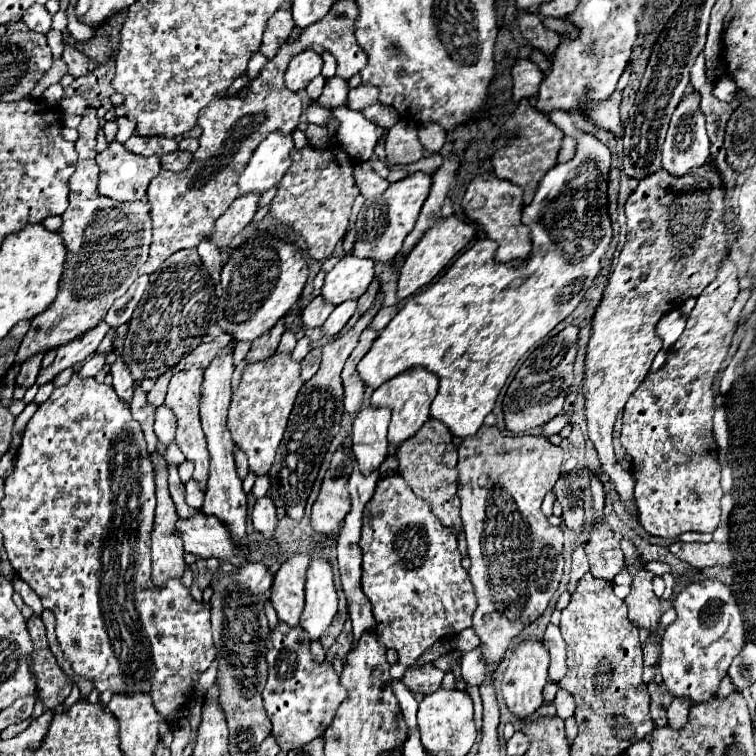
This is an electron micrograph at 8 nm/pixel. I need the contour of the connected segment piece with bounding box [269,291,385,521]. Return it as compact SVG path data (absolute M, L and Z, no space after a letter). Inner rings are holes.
M379 291L371 309L365 311L345 335L335 337L331 343L327 343L323 347L323 359L321 359L319 371L309 381L305 381L303 389L299 389L299 393L297 393L283 441L277 449L273 467L269 471L269 477L271 477L269 493L275 501L275 505L279 509L283 509L287 515L291 515L291 519L295 519L295 521L299 521L303 517L305 501L307 501L309 491L313 487L313 481L317 477L319 465L321 465L333 437L339 433L341 415L343 415L343 385L341 385L343 365L345 365L347 357L351 355L351 351L355 349L361 331L371 323L371 319L379 311L383 297L385 297L383 291Z

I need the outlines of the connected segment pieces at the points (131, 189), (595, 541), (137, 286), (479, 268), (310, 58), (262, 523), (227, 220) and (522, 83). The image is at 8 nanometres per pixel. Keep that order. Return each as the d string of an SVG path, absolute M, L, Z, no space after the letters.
M113 141L103 153L99 153L95 157L97 165L99 165L99 187L97 191L109 199L115 201L135 201L135 199L143 199L147 193L149 183L159 175L161 171L161 163L157 155L151 157L139 157L133 155L131 151L127 151L119 141Z
M599 525L595 531L591 531L585 551L595 577L611 581L625 565L619 541L615 541L615 535L607 525Z
M141 275L141 277L131 285L131 289L111 305L111 309L109 309L107 315L105 315L105 321L107 321L111 327L119 327L121 323L127 323L127 321L131 319L131 313L133 313L133 309L137 307L139 299L141 299L141 295L143 295L143 291L145 291L145 287L147 287L147 283L149 283L149 277L147 277L147 275Z
M553 111L549 119L557 121L559 127L567 127L567 135L577 141L577 147L573 159L551 167L541 177L533 201L521 211L521 221L529 227L533 245L527 259L497 263L494 259L497 242L489 238L479 239L469 251L455 259L437 283L413 295L403 305L391 323L379 333L369 353L359 361L359 375L363 383L373 389L417 365L435 373L439 377L439 393L431 403L431 417L445 423L453 435L463 439L475 435L483 425L483 419L493 411L495 399L521 355L575 311L585 291L593 285L593 279L601 269L601 257L613 237L607 213L607 179L611 169L609 149L595 135L579 131L571 123L569 113Z
M307 49L307 51L295 55L285 71L287 89L291 89L291 91L305 89L309 85L309 81L321 73L321 65L323 65L323 61L315 51Z
M269 495L257 499L253 513L251 513L251 521L253 521L253 527L257 531L261 531L265 537L273 535L273 531L277 527L277 515L275 515L275 505Z
M245 195L245 197L237 197L231 207L215 221L215 229L211 231L209 241L213 245L217 245L219 249L223 249L225 245L231 243L231 239L243 229L247 227L247 223L253 219L255 211L257 211L257 201L259 195Z
M519 59L511 67L511 77L513 77L513 101L519 103L523 97L537 95L537 87L543 79L543 73L529 59Z

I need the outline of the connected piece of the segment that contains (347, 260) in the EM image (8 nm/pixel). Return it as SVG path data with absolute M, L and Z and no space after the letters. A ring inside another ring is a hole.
M345 255L327 275L321 289L321 297L331 305L339 305L347 299L359 299L375 277L375 263L371 259L357 259Z

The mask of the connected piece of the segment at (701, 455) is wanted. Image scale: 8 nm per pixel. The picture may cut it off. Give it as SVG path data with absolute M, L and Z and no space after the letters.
M731 261L723 263L717 277L707 285L707 289L697 297L697 305L693 307L693 311L687 315L687 327L685 331L681 333L681 337L675 341L675 345L667 351L667 359L665 359L665 365L655 371L653 375L647 375L647 379L637 387L637 391L633 393L633 397L627 401L625 405L625 411L623 411L623 429L621 429L621 445L625 447L625 451L631 455L631 475L635 477L635 499L637 499L637 509L639 509L639 521L641 525L647 529L647 533L651 535L659 535L659 537L677 537L679 533L685 533L685 531L699 531L699 533L713 533L719 525L719 515L721 515L721 507L719 507L719 499L723 497L723 489L719 485L719 461L717 461L717 443L713 439L713 403L715 403L715 395L713 395L713 389L711 389L711 383L713 383L713 377L717 373L717 369L721 367L723 359L727 357L729 353L729 347L731 347L731 341L733 341L733 333L737 329L737 323L729 323L727 321L727 311L731 309L735 297L739 293L739 285L737 285L737 271L735 271L735 265Z

